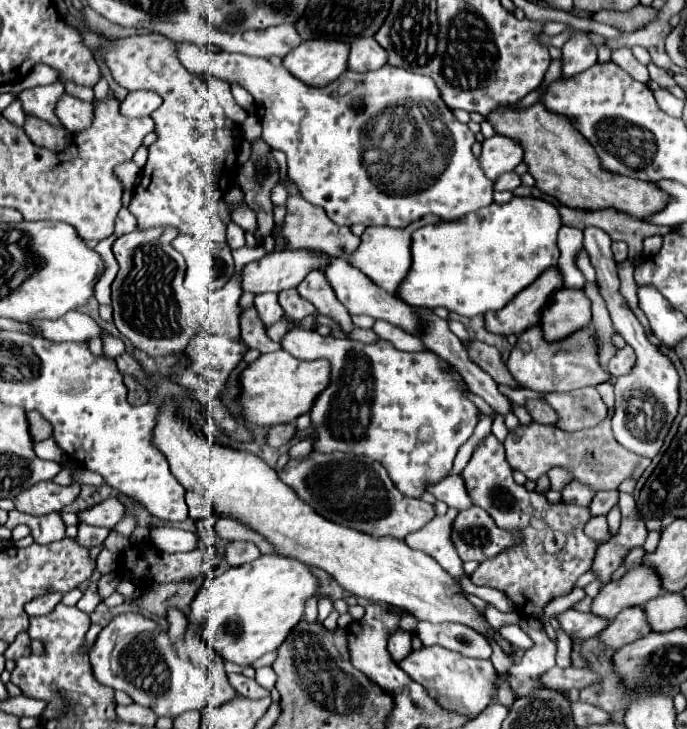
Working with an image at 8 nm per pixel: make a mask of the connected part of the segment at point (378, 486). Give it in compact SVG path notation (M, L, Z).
M312 451L306 457L290 459L284 465L284 469L280 471L280 479L288 487L292 487L296 491L296 495L300 495L300 499L304 503L308 503L318 515L322 515L328 521L334 521L338 525L352 527L352 529L358 529L358 531L364 531L364 533L376 535L376 537L388 535L394 539L404 539L408 533L422 529L434 517L434 509L430 503L424 503L420 499L412 499L412 497L406 497L404 493L400 493L396 489L396 485L390 481L384 465L380 465L378 461L372 461L368 457L362 457L362 455L352 455L352 453L324 455L324 453Z

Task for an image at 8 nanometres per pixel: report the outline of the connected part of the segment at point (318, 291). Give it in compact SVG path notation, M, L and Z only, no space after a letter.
M312 271L300 285L298 285L298 293L308 299L318 315L326 315L330 317L334 323L340 325L342 333L348 335L348 339L358 339L360 343L374 343L374 341L380 341L380 337L372 331L372 329L360 329L352 323L348 311L338 303L328 279L324 273L320 271Z

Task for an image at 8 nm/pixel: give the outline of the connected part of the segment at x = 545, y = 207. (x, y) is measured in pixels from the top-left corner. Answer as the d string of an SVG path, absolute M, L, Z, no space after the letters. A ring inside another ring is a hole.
M512 197L508 203L490 203L488 207L474 211L458 221L440 221L436 225L424 225L412 233L412 267L400 283L396 297L410 307L436 309L446 307L462 317L484 315L486 311L502 309L514 295L526 289L540 273L554 267L560 257L556 245L562 219L558 209L542 199Z

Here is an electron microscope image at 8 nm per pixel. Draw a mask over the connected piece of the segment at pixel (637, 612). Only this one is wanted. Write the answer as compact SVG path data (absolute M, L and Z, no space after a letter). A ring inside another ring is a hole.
M630 607L618 613L616 619L610 621L610 625L600 633L600 639L610 647L624 647L640 637L646 637L652 633L652 627L648 627L646 615L642 607Z

